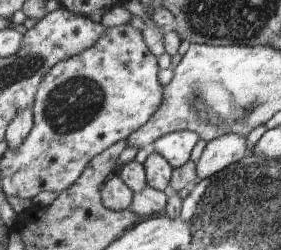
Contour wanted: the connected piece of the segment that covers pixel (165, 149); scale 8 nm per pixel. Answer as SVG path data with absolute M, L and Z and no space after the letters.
M195 131L171 132L155 141L150 150L161 153L174 168L180 168L191 161L191 153L199 140L201 137Z

